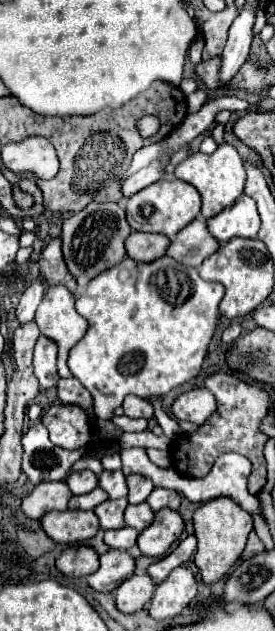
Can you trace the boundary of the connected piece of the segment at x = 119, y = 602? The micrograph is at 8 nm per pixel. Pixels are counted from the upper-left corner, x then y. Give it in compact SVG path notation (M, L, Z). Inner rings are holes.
M134 574L124 580L116 590L116 608L122 614L132 614L144 608L154 594L154 580L148 574Z

